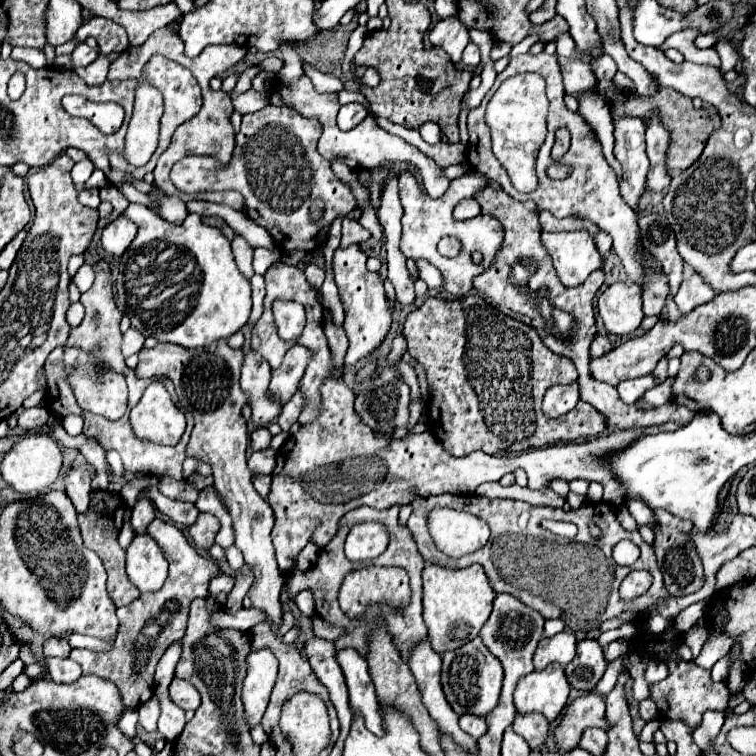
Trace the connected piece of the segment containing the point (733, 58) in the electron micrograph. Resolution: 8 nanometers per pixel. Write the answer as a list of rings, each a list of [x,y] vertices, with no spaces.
[[[717,43],[713,49],[721,57],[721,71],[729,71],[729,69],[733,69],[737,65],[739,51],[737,51],[737,47],[733,43]]]

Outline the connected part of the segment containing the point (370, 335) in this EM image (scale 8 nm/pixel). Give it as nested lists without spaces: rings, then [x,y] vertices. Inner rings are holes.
[[[349,245],[347,249],[335,251],[333,273],[345,309],[345,331],[349,337],[349,351],[345,357],[345,365],[357,365],[385,341],[393,321],[391,309],[383,291],[383,281],[379,273],[367,271],[367,255],[361,251],[359,245]]]

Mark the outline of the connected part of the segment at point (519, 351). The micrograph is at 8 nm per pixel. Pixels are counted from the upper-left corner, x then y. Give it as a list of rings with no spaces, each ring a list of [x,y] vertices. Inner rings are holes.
[[[465,295],[457,299],[429,297],[421,307],[413,309],[407,315],[403,335],[407,337],[409,343],[409,355],[425,367],[427,381],[433,387],[427,409],[427,427],[433,431],[433,435],[437,435],[437,439],[441,439],[441,445],[451,455],[461,457],[473,451],[485,451],[489,455],[509,451],[515,453],[533,447],[537,449],[553,445],[557,441],[595,437],[597,433],[605,431],[605,417],[585,401],[579,401],[573,411],[559,419],[549,419],[543,415],[541,399],[547,387],[577,381],[577,369],[573,361],[549,351],[533,327],[503,315],[479,295]]]

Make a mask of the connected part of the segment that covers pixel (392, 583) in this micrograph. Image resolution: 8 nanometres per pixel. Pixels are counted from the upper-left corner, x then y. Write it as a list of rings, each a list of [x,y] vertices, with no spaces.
[[[361,567],[355,571],[349,571],[349,575],[345,575],[343,585],[339,589],[339,607],[341,611],[349,617],[349,619],[359,619],[365,613],[365,607],[377,601],[385,601],[391,603],[395,607],[405,607],[411,596],[409,587],[409,577],[404,569],[395,569],[391,567]]]

